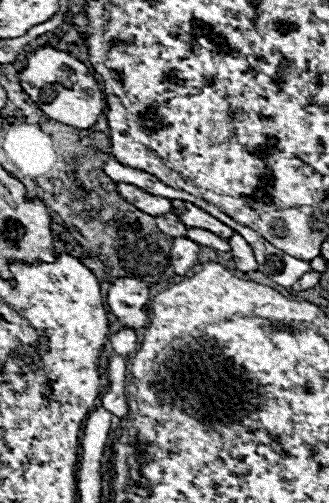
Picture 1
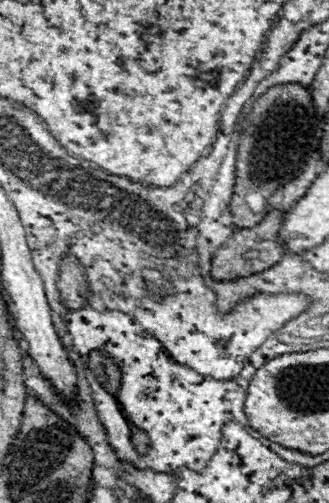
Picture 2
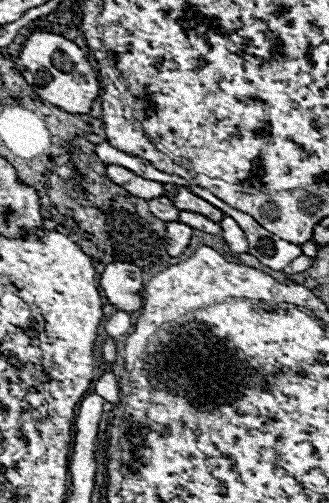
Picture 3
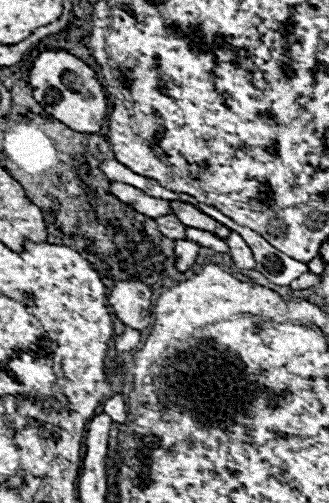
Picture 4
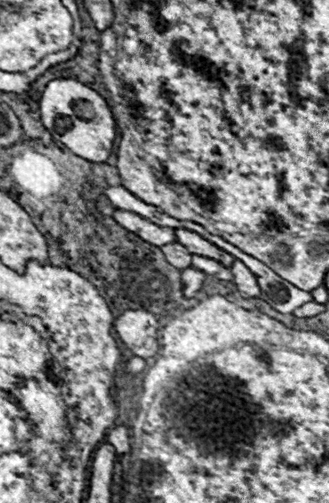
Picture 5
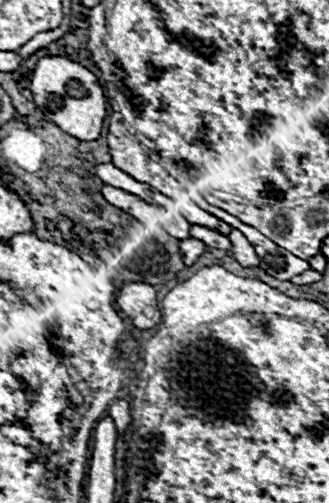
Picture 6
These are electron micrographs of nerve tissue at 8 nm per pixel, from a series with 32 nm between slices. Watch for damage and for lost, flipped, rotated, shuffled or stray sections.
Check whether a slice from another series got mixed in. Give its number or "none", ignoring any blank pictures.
2

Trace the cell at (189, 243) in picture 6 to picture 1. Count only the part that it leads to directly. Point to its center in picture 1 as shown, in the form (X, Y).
(184, 254)

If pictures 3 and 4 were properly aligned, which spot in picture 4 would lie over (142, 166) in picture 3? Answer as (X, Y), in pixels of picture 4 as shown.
(149, 183)

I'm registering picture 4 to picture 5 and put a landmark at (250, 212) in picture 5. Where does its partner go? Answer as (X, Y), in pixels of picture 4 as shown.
(244, 184)

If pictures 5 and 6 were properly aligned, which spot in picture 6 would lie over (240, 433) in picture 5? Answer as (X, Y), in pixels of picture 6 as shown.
(240, 402)

